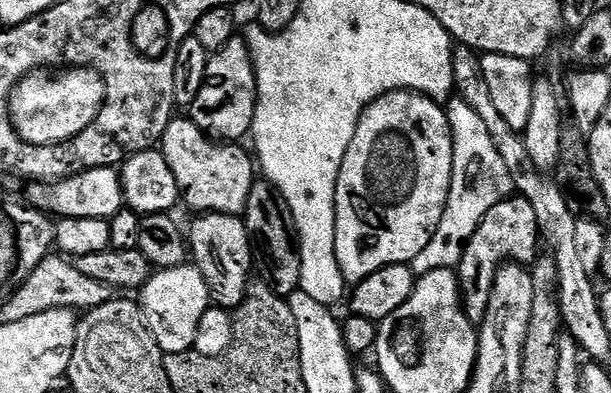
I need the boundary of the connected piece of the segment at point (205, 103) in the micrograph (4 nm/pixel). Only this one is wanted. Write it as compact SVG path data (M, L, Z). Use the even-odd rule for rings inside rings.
M234 36L227 44L223 44L223 48L210 53L203 88L199 88L199 96L195 96L187 114L213 141L237 144L250 137L256 107L257 77L249 45L245 43L244 37Z

